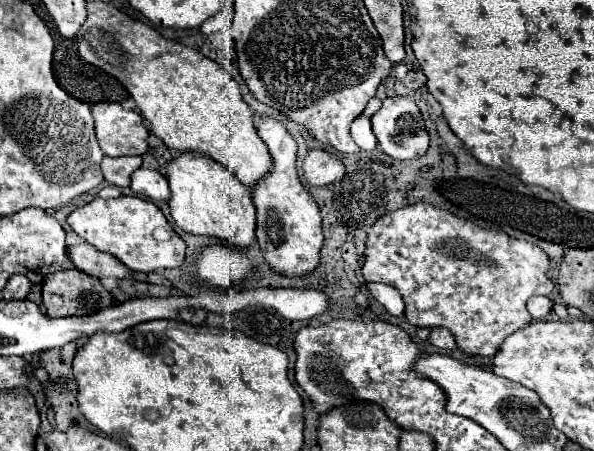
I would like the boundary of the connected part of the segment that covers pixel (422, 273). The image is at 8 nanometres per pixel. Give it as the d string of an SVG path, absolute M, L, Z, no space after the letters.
M422 201L382 215L368 229L364 257L364 279L368 283L380 281L396 287L404 297L404 317L410 325L448 327L454 333L458 347L470 355L494 355L510 333L532 321L526 311L526 301L532 295L550 295L554 291L554 283L548 279L550 257L538 245L494 229L478 227L468 219Z

